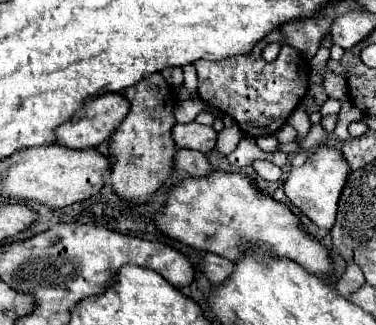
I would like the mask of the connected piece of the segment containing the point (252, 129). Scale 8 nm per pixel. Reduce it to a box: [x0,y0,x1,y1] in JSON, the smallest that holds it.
[194,28,310,136]

